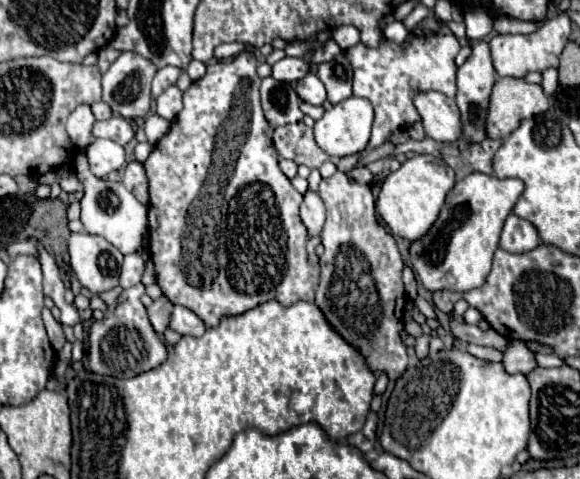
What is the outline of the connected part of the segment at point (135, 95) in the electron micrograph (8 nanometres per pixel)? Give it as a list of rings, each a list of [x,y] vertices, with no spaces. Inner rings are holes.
[[[122,52],[108,72],[102,76],[102,100],[106,100],[114,114],[120,114],[124,118],[140,118],[146,116],[150,110],[150,84],[156,74],[156,64],[146,60],[144,56],[136,52]]]

